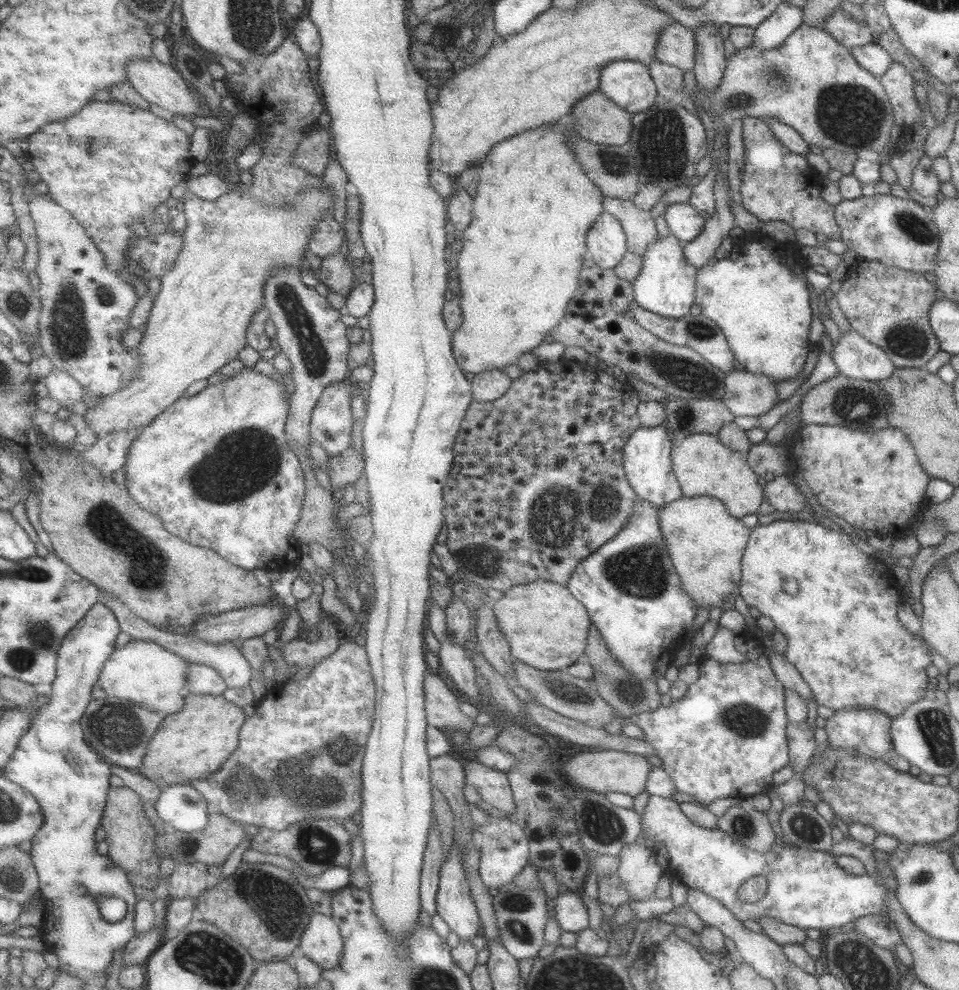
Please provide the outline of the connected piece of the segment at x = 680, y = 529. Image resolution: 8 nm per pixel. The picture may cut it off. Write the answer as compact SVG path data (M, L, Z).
M682 495L664 506L659 517L672 562L685 591L696 601L698 609L712 610L722 606L726 598L738 593L741 560L752 527L746 526L742 519L734 518L721 500L708 495Z

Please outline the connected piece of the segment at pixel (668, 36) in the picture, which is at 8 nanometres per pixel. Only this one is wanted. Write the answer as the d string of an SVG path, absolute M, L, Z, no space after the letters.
M674 21L659 32L655 58L660 62L692 71L696 56L695 31Z

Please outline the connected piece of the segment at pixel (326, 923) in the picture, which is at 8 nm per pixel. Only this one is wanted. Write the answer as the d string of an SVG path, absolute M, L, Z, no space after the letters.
M316 913L304 936L304 954L317 962L322 968L333 969L341 965L346 941L342 927L333 916Z

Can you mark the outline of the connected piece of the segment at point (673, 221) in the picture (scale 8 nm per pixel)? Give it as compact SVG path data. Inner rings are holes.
M689 203L670 204L663 215L669 232L683 243L693 241L702 232L707 221Z

